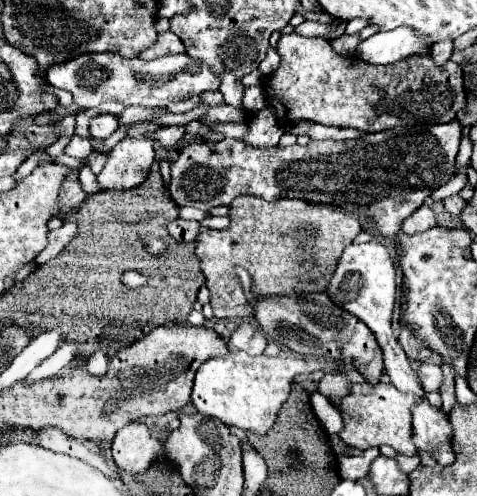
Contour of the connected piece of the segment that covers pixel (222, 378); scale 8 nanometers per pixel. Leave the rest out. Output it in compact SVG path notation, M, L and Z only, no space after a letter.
M230 350L228 356L208 358L198 370L194 378L192 404L206 416L216 416L228 426L238 426L242 430L250 430L256 434L266 434L280 410L286 402L290 384L298 374L310 374L316 370L334 372L344 370L346 364L338 364L334 360L324 358L284 358L284 356L250 356L242 350Z

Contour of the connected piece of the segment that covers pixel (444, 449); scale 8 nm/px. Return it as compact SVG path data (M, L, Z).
M444 444L434 453L435 460L442 466L450 466L454 463L455 455L450 444Z

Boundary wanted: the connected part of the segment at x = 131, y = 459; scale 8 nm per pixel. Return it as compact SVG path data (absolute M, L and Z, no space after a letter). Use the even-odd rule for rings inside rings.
M132 422L120 428L110 450L114 464L132 474L146 472L146 468L150 468L152 462L164 454L164 446L150 436L144 422Z

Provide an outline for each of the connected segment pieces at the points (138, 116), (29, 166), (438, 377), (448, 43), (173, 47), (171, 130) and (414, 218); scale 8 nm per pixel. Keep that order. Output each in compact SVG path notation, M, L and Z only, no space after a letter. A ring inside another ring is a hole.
M128 106L128 108L124 108L124 112L118 114L116 118L118 118L118 124L122 126L122 124L146 122L146 120L150 120L150 118L162 116L164 112L168 112L168 110L166 110L166 108L162 108L162 110L150 110L150 108L142 108L142 106Z
M38 150L38 152L30 154L30 158L28 158L20 168L18 168L18 172L14 174L14 178L16 178L16 180L22 180L22 178L28 176L28 174L38 166L38 164L42 164L46 158L48 158L48 152L40 152L40 150Z
M420 362L420 366L418 366L418 378L420 378L422 388L426 392L438 392L440 384L442 384L442 370L440 370L438 364Z
M440 40L440 42L434 42L434 44L432 44L432 48L430 48L430 54L434 62L436 62L438 66L441 66L442 62L446 62L446 60L450 58L452 50L454 50L454 46L452 46L452 40Z
M168 30L164 34L158 34L158 40L154 42L154 46L142 50L140 58L152 60L152 58L158 58L164 54L182 54L182 52L184 52L184 44L180 42L180 38L174 32Z
M164 126L164 128L160 128L158 132L154 132L150 136L154 140L160 140L160 144L164 148L170 148L170 146L174 146L182 138L182 134L184 134L184 126Z
M422 204L416 212L410 214L410 218L406 218L402 222L402 232L404 234L418 234L418 232L426 232L428 228L436 226L436 218L430 206Z

